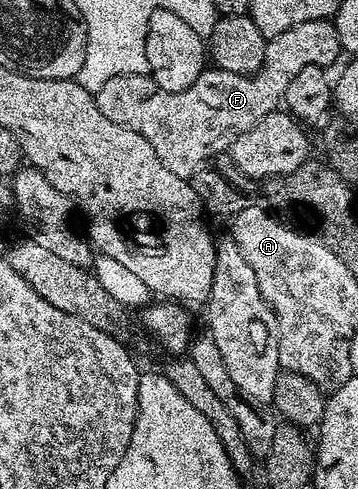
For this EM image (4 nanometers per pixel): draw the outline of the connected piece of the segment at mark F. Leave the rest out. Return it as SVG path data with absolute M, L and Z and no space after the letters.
M331 19L311 20L302 22L286 34L278 34L271 37L265 46L265 61L262 66L252 76L242 74L230 74L215 66L205 70L197 81L189 89L182 93L167 93L155 84L151 75L142 76L118 76L110 78L100 90L94 93L98 110L110 118L110 122L118 122L126 130L134 130L134 134L142 134L150 146L154 146L154 154L162 158L162 166L170 170L170 174L190 178L200 168L209 163L211 156L216 156L219 152L227 153L231 142L235 136L250 130L266 114L277 111L281 107L286 86L295 78L305 66L318 66L327 69L328 64L332 64L342 56L342 49L338 42L338 30Z

